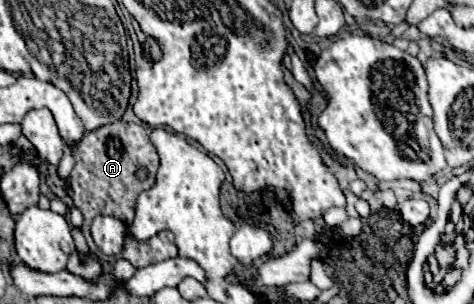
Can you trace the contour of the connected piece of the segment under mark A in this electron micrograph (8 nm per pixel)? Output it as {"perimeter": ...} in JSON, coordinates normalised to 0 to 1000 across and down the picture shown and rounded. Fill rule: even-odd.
{"perimeter":[[[241,395],[224,414],[211,414],[194,434],[186,434],[156,487],[156,559],[148,572],[148,625],[160,632],[152,638],[160,678],[177,697],[177,737],[173,737],[173,763],[190,803],[190,822],[198,836],[211,842],[215,862],[241,862],[232,855],[228,842],[215,842],[198,803],[194,803],[194,783],[190,783],[190,750],[181,737],[190,737],[190,724],[198,711],[211,711],[211,704],[232,704],[232,711],[245,711],[253,724],[278,724],[278,684],[283,684],[283,664],[287,664],[287,645],[312,618],[325,612],[329,599],[329,566],[333,566],[333,546],[338,546],[338,526],[333,526],[333,500],[325,487],[325,474],[316,467],[316,447],[312,447],[312,428],[308,414],[300,408],[287,408],[287,401],[262,401],[262,395]],[[165,500],[177,500],[177,533],[173,520],[160,520]],[[291,546],[308,546],[316,579],[312,592],[295,599],[287,592],[283,566]]]}

